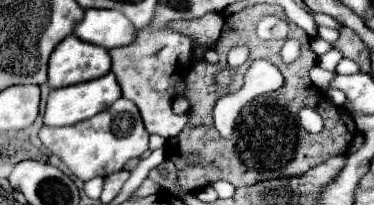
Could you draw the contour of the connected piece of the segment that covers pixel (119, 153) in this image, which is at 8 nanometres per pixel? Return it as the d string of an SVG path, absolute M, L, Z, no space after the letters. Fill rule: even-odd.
M127 98L117 100L111 108L75 126L63 126L63 128L43 126L39 132L39 138L43 146L47 146L55 156L59 156L65 162L65 166L81 180L91 180L95 176L105 178L113 172L119 172L117 170L119 164L123 170L127 160L139 158L149 148L149 134L143 126L139 110ZM109 114L113 116L113 120L109 118Z

